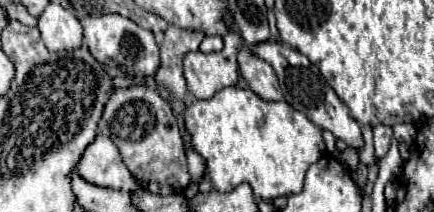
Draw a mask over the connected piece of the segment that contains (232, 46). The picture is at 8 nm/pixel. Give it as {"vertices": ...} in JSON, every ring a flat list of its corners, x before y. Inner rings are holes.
{"vertices":[[231,25,233,31,229,31,223,41,225,47,219,53,201,53,191,51,183,57,183,69,185,69,185,81,187,89,197,99,209,99,219,89,235,85,239,79,237,73,237,51,241,45,241,37,237,31,237,25]]}

